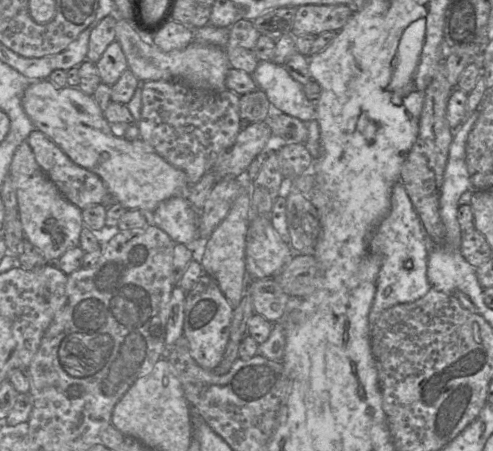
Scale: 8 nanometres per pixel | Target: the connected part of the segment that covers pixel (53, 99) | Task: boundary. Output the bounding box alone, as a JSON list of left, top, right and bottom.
[22,79,190,225]

